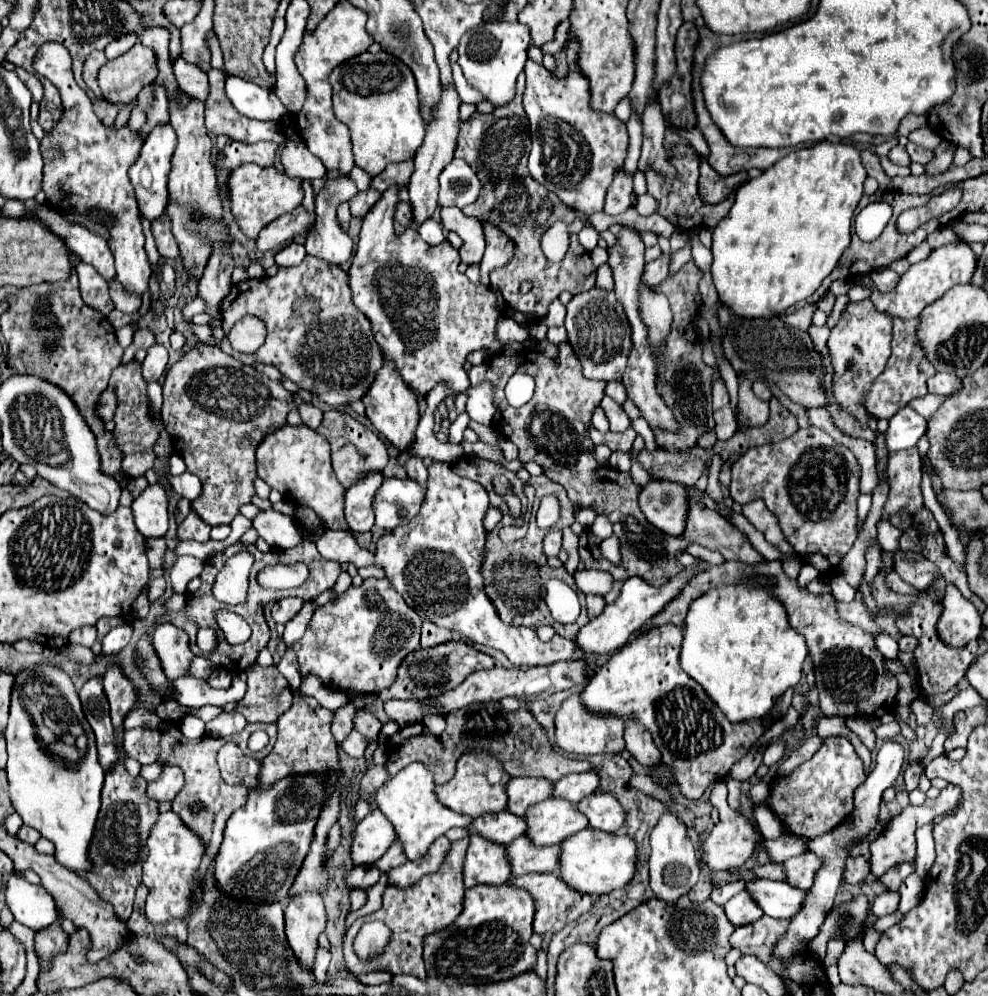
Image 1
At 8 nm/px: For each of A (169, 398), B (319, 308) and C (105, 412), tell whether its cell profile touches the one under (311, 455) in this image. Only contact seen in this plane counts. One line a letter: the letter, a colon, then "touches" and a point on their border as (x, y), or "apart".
A: touches (260, 442)
B: apart
C: apart

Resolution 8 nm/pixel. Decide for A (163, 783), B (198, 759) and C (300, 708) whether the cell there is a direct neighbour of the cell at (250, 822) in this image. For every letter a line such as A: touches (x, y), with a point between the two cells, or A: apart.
A: apart
B: touches (226, 822)
C: touches (299, 773)

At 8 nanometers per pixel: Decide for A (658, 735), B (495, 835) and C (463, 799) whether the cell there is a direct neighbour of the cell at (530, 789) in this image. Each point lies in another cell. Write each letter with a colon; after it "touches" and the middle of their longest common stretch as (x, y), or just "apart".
A: apart
B: touches (513, 813)
C: touches (506, 792)

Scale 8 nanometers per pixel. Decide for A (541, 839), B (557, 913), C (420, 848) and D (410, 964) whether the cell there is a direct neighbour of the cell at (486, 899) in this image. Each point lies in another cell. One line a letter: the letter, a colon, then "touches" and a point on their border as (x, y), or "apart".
A: apart
B: touches (531, 900)
C: apart
D: touches (437, 931)

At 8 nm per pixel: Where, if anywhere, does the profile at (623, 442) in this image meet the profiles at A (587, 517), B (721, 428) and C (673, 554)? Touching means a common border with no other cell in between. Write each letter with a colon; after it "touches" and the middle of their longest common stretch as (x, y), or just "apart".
A: apart
B: apart
C: touches (590, 436)

